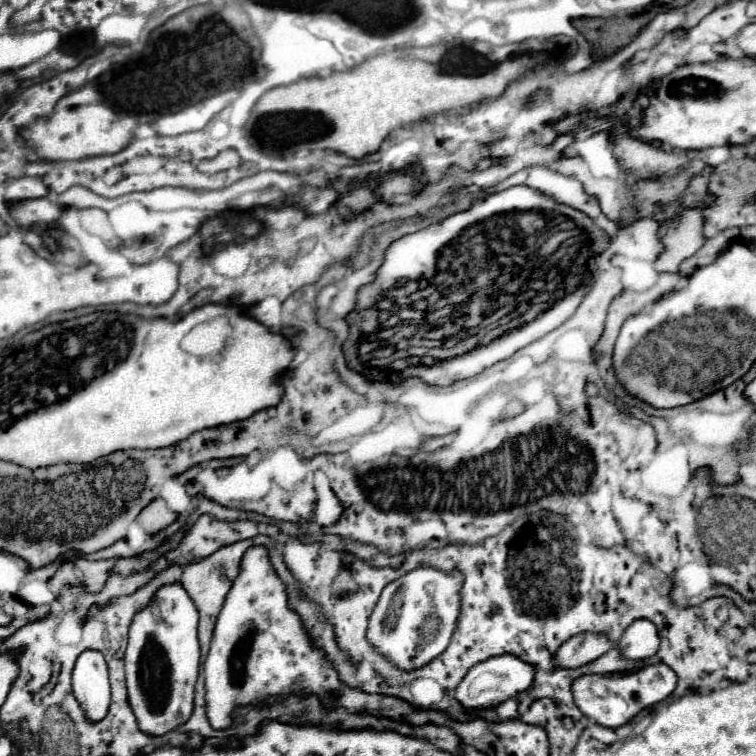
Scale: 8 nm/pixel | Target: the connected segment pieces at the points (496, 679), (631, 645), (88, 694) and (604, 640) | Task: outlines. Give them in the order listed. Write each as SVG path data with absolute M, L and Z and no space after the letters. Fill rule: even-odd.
M504 654L504 656L488 658L486 662L474 666L456 688L456 698L466 708L490 708L504 702L506 698L512 698L516 692L528 690L532 682L534 682L534 666L514 654Z
M646 618L634 620L626 628L624 636L620 638L620 648L622 648L622 654L632 660L654 656L660 648L658 628Z
M84 650L72 670L72 692L90 722L106 716L110 706L108 666L100 650Z
M584 632L584 634L576 634L574 638L566 640L556 656L554 656L554 666L562 666L562 668L578 668L586 662L592 662L596 658L600 658L602 654L606 654L610 650L612 642L604 632Z

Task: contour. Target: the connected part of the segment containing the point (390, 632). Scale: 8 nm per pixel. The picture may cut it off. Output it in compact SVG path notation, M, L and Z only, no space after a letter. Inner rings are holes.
M420 564L414 570L410 570L408 574L400 576L398 580L386 584L386 588L382 590L382 594L374 606L374 612L370 616L368 634L366 634L370 644L380 654L384 654L390 662L394 662L398 668L412 670L412 668L420 668L420 666L428 664L432 658L436 658L438 654L442 654L446 650L446 646L450 644L450 638L456 630L456 620L458 620L460 608L462 608L462 594L460 594L462 584L464 584L464 574L460 570L442 572L428 564Z

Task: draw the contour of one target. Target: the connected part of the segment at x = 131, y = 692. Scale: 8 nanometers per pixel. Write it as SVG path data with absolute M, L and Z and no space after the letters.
M176 582L158 588L150 604L136 612L128 630L124 662L128 702L142 732L160 736L190 718L200 668L198 610L182 584Z

